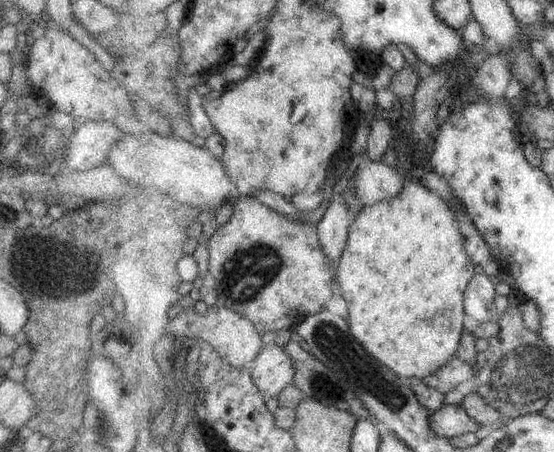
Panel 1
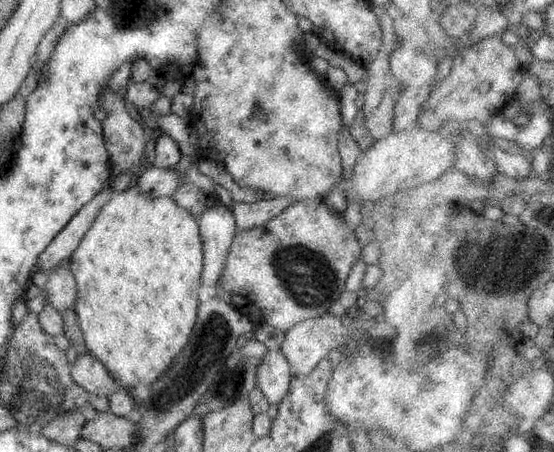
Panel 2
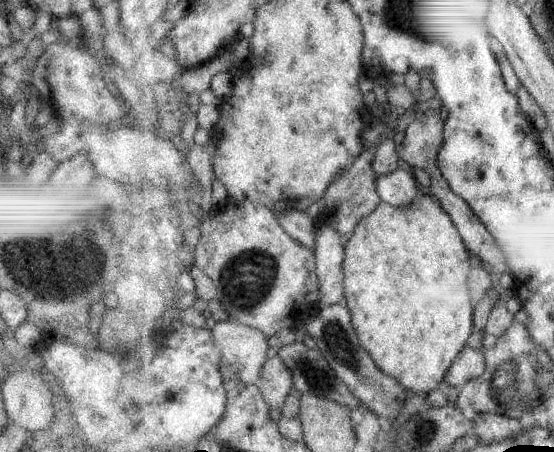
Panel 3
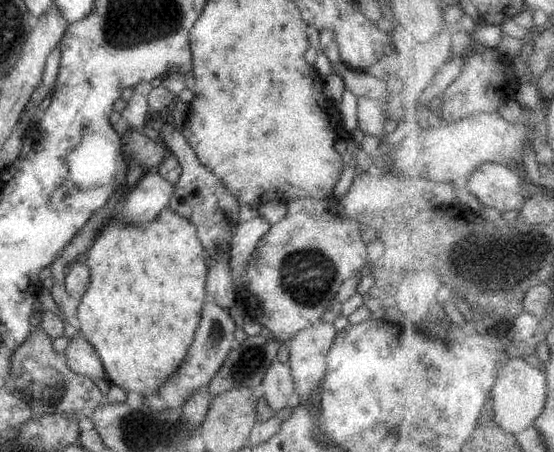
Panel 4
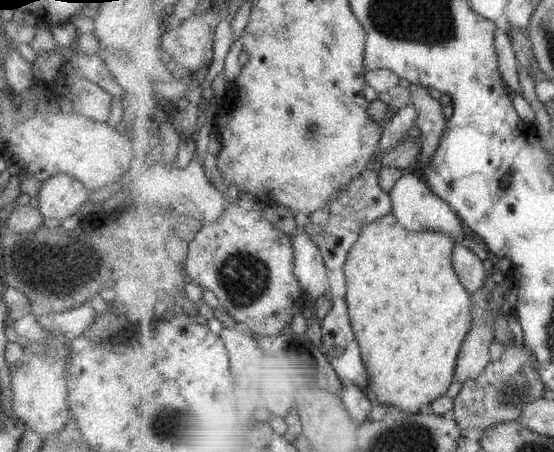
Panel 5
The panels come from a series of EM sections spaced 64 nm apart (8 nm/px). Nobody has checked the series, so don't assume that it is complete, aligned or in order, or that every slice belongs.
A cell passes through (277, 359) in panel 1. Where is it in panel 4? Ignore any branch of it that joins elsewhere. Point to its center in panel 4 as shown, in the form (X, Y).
(275, 387)

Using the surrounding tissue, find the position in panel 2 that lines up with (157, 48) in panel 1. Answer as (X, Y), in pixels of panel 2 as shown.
(396, 40)

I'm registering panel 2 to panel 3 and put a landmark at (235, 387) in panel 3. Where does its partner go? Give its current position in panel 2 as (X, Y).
(311, 389)

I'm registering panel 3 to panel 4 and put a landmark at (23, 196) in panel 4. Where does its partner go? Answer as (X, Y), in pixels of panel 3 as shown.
(534, 184)

